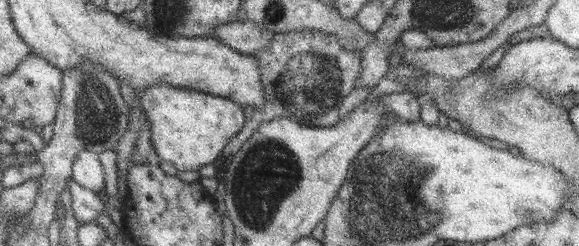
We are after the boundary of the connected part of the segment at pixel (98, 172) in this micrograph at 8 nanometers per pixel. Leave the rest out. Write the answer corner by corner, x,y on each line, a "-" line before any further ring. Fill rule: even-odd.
83,150
77,155
76,161
72,166
72,176
70,178
97,193
102,189
105,191
105,174
102,164
100,163
99,155
90,151

